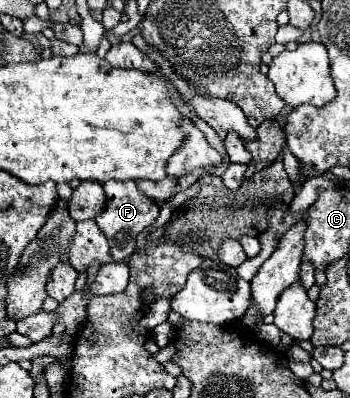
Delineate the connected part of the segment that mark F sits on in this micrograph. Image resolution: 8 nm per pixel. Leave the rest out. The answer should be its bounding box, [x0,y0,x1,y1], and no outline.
[95,180,159,262]

